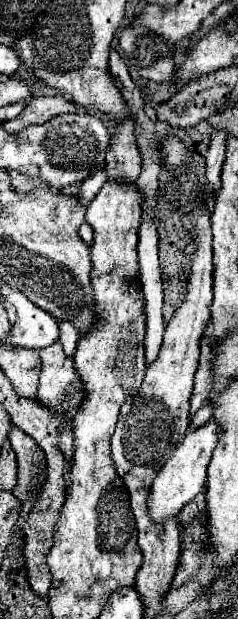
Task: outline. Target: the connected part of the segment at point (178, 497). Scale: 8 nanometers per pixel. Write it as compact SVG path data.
M214 418L208 420L206 424L202 424L196 430L188 430L188 434L180 442L180 446L174 450L172 458L158 472L158 476L156 476L156 480L152 484L152 492L150 492L150 498L148 498L148 514L152 516L154 522L162 524L166 518L178 516L182 506L192 502L204 490L206 466L210 462L212 450L218 444L220 432L222 432L222 428L220 428L220 424Z

